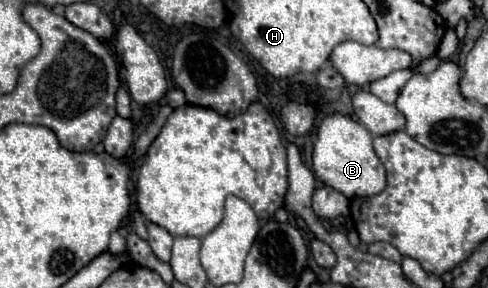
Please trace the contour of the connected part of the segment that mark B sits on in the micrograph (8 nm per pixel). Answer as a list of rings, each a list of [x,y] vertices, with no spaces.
[[[334,112],[334,114],[326,114],[316,130],[316,142],[313,143],[312,150],[312,171],[315,177],[321,180],[326,186],[342,192],[346,198],[354,198],[354,196],[374,196],[380,194],[386,188],[386,172],[384,166],[380,164],[374,148],[372,148],[372,136],[370,132],[356,120]]]

